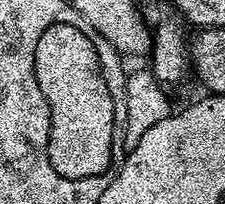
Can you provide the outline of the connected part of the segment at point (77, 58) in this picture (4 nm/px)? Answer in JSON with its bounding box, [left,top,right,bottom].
[35,24,117,180]

